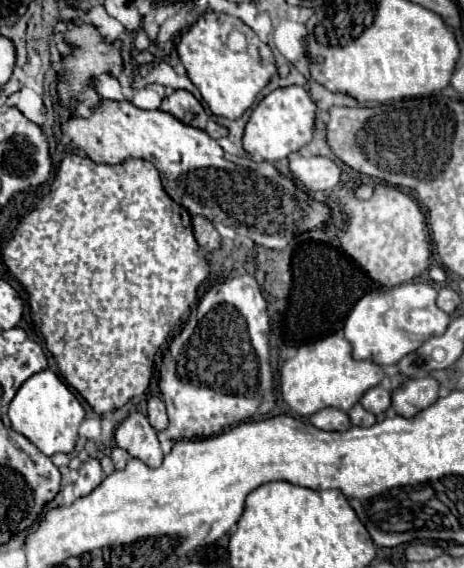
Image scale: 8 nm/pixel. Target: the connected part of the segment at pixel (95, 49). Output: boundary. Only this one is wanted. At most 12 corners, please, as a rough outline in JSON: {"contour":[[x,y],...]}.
{"contour":[[93,25],[65,31],[77,51],[63,59],[59,99],[77,93],[89,109],[99,95],[89,85],[121,67],[119,41],[107,45]]}

